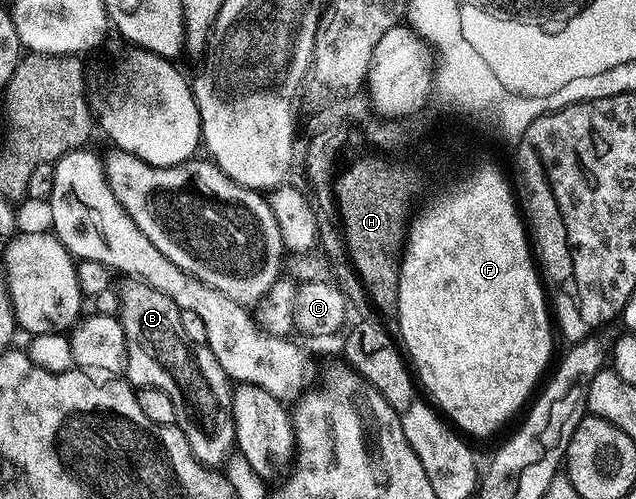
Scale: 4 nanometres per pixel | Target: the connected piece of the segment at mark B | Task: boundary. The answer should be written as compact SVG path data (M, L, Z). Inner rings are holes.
M129 278L126 284L119 288L120 309L119 319L125 335L125 351L127 359L123 369L128 383L133 386L152 386L163 390L163 394L171 397L175 402L177 411L176 427L187 438L195 458L200 464L210 466L224 465L235 448L233 435L233 393L231 380L226 376L215 354L211 352L208 344L192 344L183 330L181 321L181 309L167 294L155 290L149 284L139 279Z

